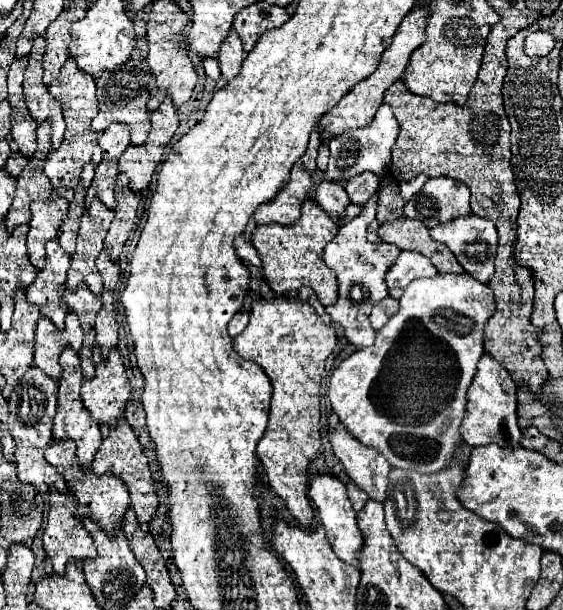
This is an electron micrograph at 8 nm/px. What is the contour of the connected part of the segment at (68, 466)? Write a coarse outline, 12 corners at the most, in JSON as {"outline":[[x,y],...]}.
{"outline":[[72,439],[44,457],[76,497],[76,517],[102,529],[122,521],[128,489],[116,475],[84,471]]}

